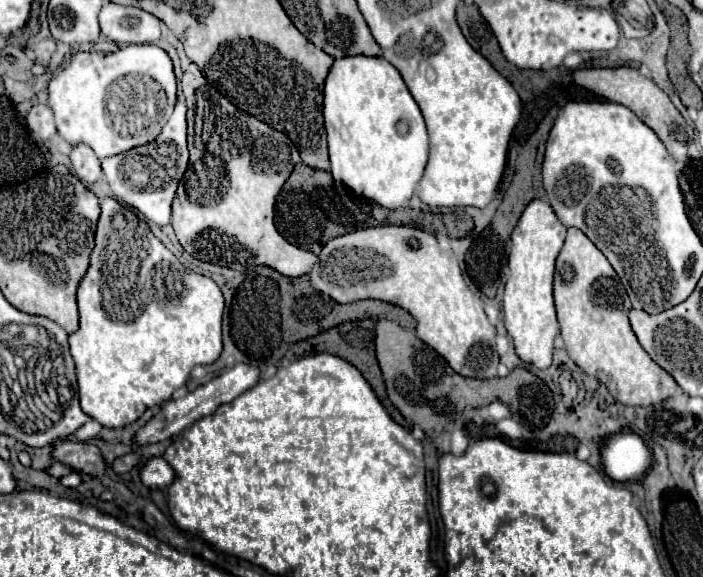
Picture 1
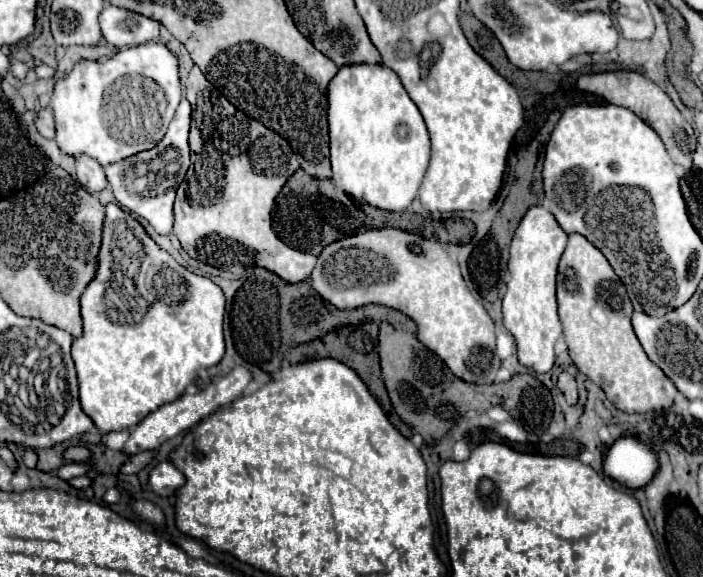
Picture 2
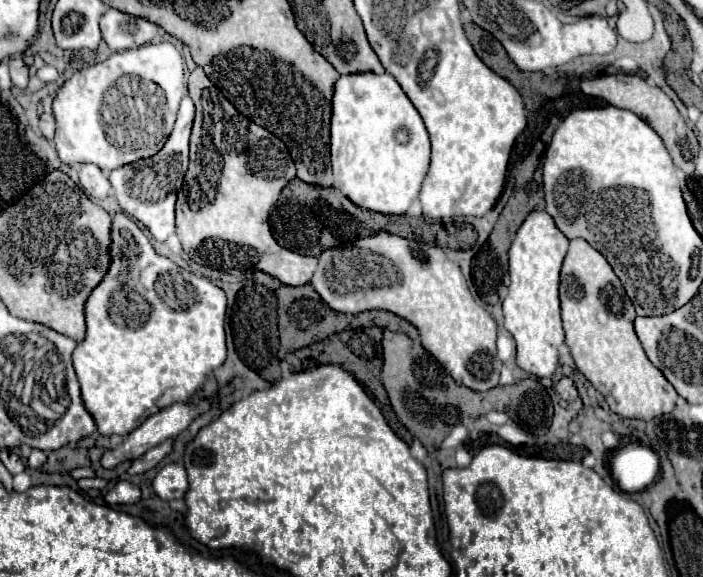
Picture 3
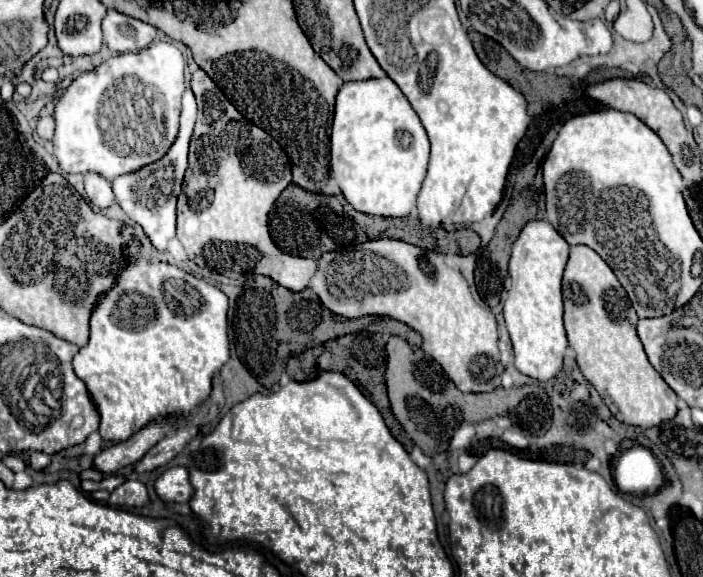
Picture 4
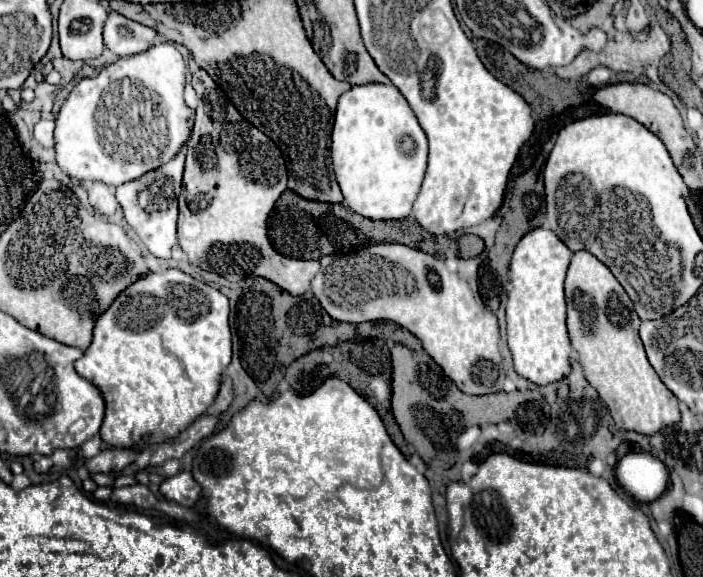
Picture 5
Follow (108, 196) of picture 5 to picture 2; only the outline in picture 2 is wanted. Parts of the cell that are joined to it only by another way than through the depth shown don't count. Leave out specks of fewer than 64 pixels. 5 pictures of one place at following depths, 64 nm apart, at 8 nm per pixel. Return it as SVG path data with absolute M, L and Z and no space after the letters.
M86 154L76 156L76 174L78 174L80 186L84 186L88 192L98 192L108 186L104 168Z

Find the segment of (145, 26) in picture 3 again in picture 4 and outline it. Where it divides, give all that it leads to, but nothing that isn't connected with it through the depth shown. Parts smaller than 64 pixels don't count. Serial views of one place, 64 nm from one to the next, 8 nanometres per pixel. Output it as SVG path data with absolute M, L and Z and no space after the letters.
M108 10L106 18L102 20L102 32L104 32L104 44L112 52L142 50L150 46L150 42L158 34L158 30L152 24L130 18L116 10Z

